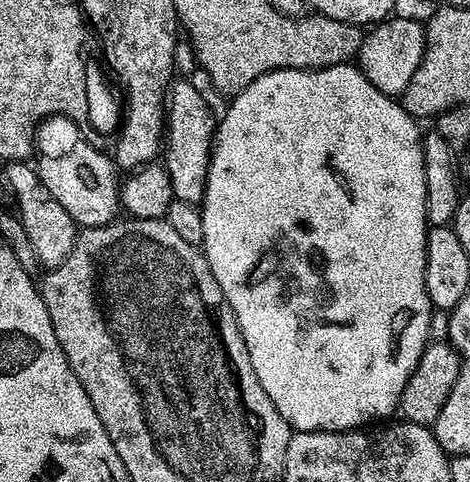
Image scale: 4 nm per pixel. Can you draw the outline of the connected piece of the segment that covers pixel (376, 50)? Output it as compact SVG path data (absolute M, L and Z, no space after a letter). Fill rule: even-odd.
M391 16L385 22L377 23L363 37L362 46L356 55L356 65L362 71L362 75L377 90L391 96L400 96L404 92L412 76L416 76L416 68L426 51L426 32L423 23L417 22L414 18L398 17Z

